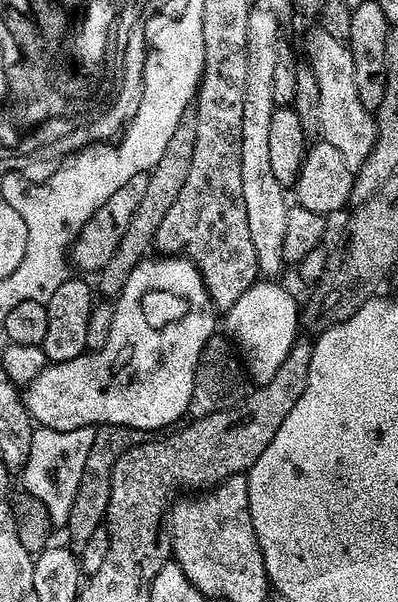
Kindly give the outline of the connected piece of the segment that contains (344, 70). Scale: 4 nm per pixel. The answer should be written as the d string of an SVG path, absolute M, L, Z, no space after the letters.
M313 28L309 32L308 39L304 42L304 50L312 57L310 65L314 76L318 80L318 93L322 100L320 132L323 141L334 144L334 148L338 148L338 152L342 152L342 160L346 160L348 167L355 172L367 160L371 149L374 148L377 124L373 111L362 108L362 100L358 100L358 84L354 84L354 60L352 59L352 53L349 52L345 43L334 40L334 36L330 36L330 32L319 28Z

